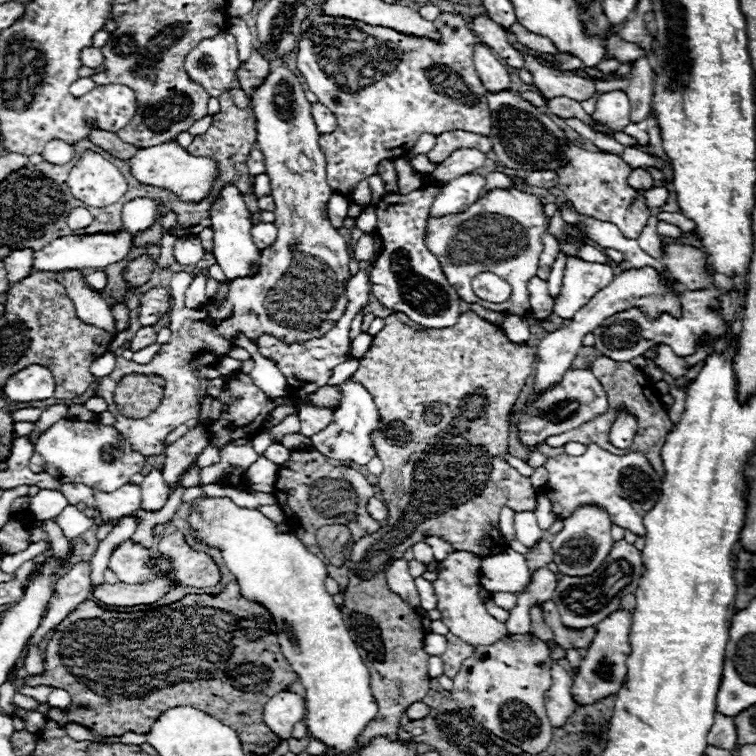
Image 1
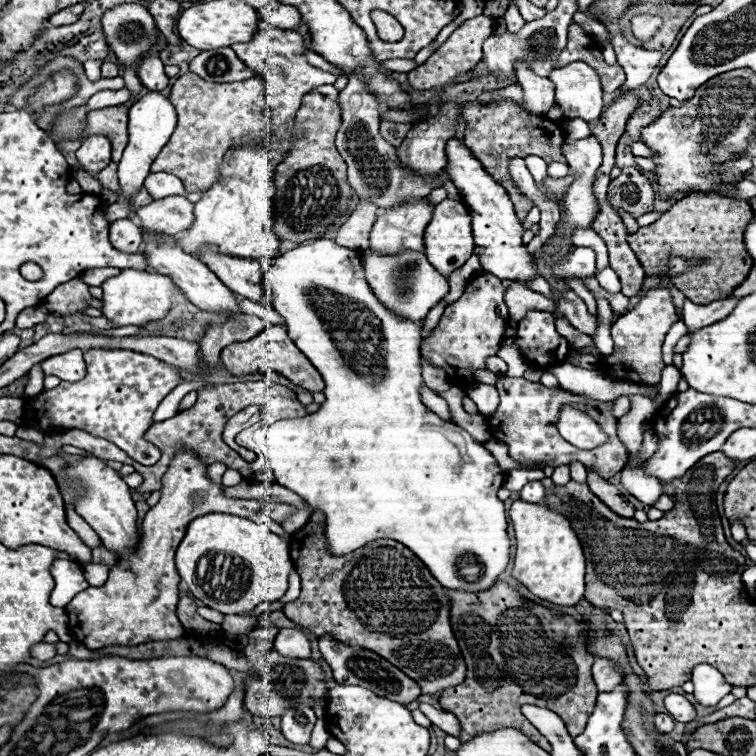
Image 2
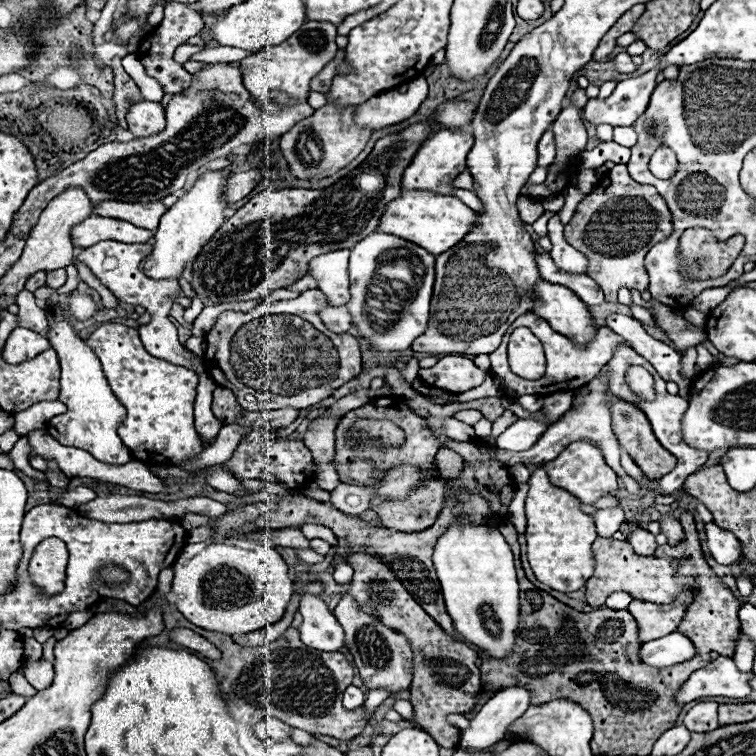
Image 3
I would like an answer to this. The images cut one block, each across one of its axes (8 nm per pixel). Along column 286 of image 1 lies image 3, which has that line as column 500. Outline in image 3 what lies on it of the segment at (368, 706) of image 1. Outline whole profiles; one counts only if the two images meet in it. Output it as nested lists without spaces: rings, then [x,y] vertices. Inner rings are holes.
[[[452,524],[436,544],[434,566],[456,632],[486,656],[506,658],[516,644],[522,614],[514,558],[504,536],[488,526]]]

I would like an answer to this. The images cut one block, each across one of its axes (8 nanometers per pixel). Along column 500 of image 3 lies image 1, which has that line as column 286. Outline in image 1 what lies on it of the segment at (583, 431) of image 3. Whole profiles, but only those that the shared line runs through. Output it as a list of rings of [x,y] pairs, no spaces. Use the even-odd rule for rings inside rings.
[[[276,444],[276,446],[270,446],[268,450],[266,450],[266,458],[270,460],[270,462],[274,462],[274,464],[284,464],[288,458],[290,458],[290,450],[286,450],[284,446],[280,446],[280,444]]]

